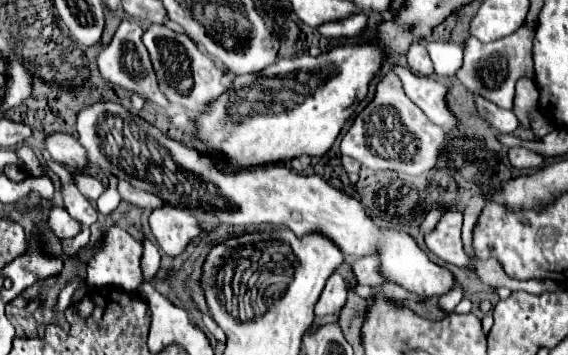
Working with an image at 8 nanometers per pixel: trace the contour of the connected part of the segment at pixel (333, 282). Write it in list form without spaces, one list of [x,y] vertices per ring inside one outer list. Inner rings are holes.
[[[333,272],[323,288],[323,294],[319,302],[315,304],[315,316],[325,316],[325,314],[337,314],[347,302],[347,292],[345,292],[345,282],[343,278]]]

